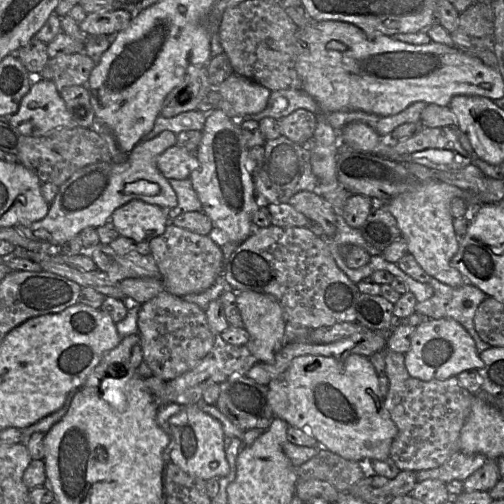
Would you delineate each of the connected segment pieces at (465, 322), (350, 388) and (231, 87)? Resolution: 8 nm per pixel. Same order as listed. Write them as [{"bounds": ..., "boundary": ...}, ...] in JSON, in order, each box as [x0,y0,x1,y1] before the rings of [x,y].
[{"bounds":[415,278,491,353],"boundary":[[[432,278],[429,285],[433,295],[418,302],[415,313],[427,319],[453,319],[469,332],[479,353],[489,349],[491,346],[479,337],[474,326],[476,310],[488,296],[472,284],[451,287]]]},{"bounds":[267,354,397,462],"boundary":[[[352,354],[344,358],[324,357],[315,355],[306,355],[294,358],[288,369],[267,385],[268,394],[267,400],[271,407],[275,418],[284,420],[290,427],[307,430],[321,445],[331,452],[347,459],[356,462],[367,462],[371,460],[387,461],[390,459],[390,447],[397,435],[397,427],[391,419],[389,411],[384,404],[384,397],[379,390],[379,375],[376,373],[374,366],[369,358],[363,355]]]},{"bounds":[213,73,271,121],"boundary":[[[235,73],[213,88],[221,95],[221,100],[215,108],[239,121],[264,110],[271,94],[268,88]]]}]

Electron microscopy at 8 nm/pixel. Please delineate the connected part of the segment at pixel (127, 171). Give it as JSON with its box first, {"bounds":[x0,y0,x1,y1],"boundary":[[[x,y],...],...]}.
{"bounds":[14,130,177,247],"boundary":[[[165,130],[151,139],[142,140],[123,163],[98,162],[86,166],[59,186],[46,217],[16,224],[14,228],[31,240],[59,247],[86,228],[105,225],[117,208],[132,200],[143,200],[162,208],[176,207],[177,195],[157,167],[158,156],[176,145],[176,137],[175,133]]]}

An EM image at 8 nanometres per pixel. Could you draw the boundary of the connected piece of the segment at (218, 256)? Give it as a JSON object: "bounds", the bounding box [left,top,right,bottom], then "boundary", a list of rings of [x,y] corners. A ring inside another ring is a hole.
{"bounds":[149,222,223,296],"boundary":[[[169,222],[164,233],[152,238],[149,245],[165,290],[175,296],[206,291],[223,272],[223,252],[208,235],[193,233]]]}

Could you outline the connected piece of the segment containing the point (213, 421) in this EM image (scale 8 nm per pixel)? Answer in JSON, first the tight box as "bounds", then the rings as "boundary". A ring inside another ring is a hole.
{"bounds":[169,404,230,481],"boundary":[[[191,404],[170,417],[169,424],[174,438],[174,446],[170,452],[171,462],[190,476],[206,481],[229,474],[230,465],[225,453],[224,430],[216,418],[200,410],[197,404]]]}

